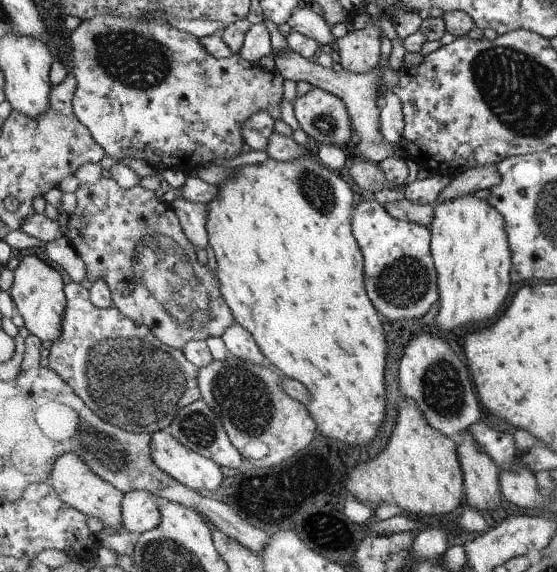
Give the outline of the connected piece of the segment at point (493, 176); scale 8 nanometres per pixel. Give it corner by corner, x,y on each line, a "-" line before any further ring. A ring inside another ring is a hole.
497,164
467,168
462,174
452,178
451,182
443,189
443,192
433,204
445,202
466,194
474,194
480,189
495,186
499,181
500,175

